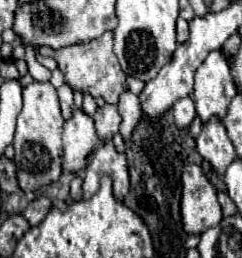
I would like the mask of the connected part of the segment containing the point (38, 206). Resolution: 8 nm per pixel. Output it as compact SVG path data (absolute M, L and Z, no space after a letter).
M42 195L42 197L36 197L36 199L24 209L22 215L24 215L24 219L34 227L34 225L42 223L42 219L48 215L50 207L52 207L52 201L50 201L46 195Z

